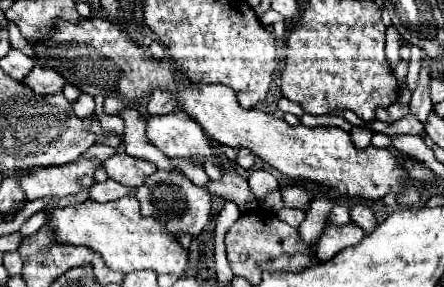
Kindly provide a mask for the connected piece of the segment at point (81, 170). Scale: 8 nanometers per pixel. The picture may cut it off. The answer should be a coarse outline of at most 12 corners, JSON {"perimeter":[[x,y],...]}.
{"perimeter":[[99,159],[27,171],[27,199],[75,195],[91,185]]}

